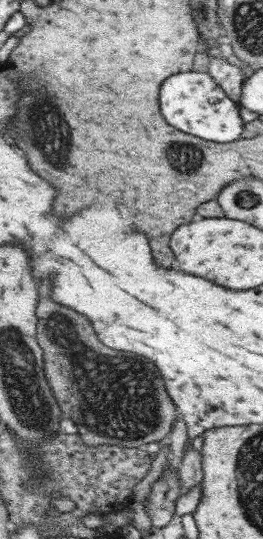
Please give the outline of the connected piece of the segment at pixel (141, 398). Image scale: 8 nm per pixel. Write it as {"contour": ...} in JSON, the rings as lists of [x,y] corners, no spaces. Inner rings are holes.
{"contour":[[[45,278],[41,282],[41,306],[37,310],[37,316],[41,318],[37,338],[45,350],[45,374],[63,414],[77,425],[78,433],[89,446],[144,448],[151,442],[164,442],[180,415],[175,401],[167,392],[161,370],[147,358],[137,356],[135,362],[133,354],[105,346],[97,338],[95,328],[85,314],[55,302],[51,294],[53,280]],[[95,352],[103,356],[105,362],[99,362]],[[109,358],[123,360],[109,362]],[[79,368],[83,368],[85,374],[93,372],[95,376],[79,376]]]}

